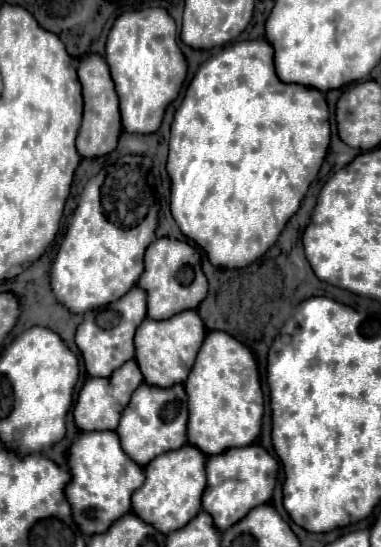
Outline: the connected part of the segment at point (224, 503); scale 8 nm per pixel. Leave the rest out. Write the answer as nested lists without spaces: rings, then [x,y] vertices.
[[[250,444],[210,456],[206,462],[206,476],[208,486],[202,496],[202,508],[206,508],[210,516],[214,516],[214,524],[218,524],[218,530],[226,530],[230,528],[230,524],[242,520],[242,516],[246,516],[252,508],[270,500],[278,480],[278,462],[260,444]]]

